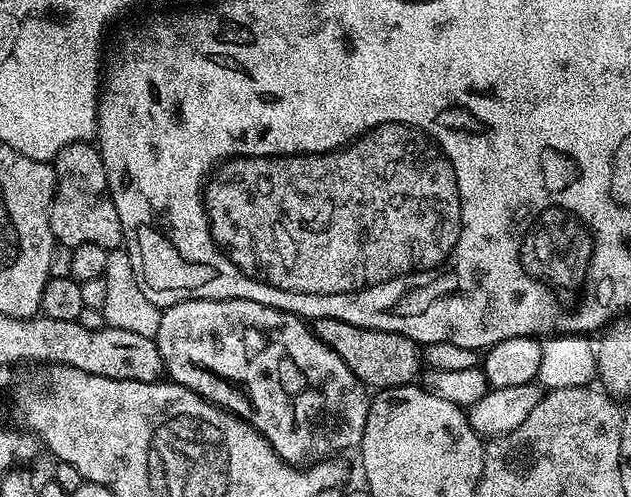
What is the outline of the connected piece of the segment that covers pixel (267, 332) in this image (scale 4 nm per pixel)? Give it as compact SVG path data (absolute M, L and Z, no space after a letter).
M193 299L166 306L163 309L161 327L157 327L157 335L154 339L161 351L166 376L170 380L176 385L184 385L189 391L201 395L205 401L211 401L220 409L225 409L228 413L250 423L271 444L273 451L277 451L281 460L296 467L306 467L317 461L325 461L336 455L343 455L339 453L345 452L346 449L354 450L361 443L369 404L368 386L361 384L353 375L353 371L349 371L349 367L341 363L341 355L337 355L337 351L325 347L325 343L317 339L314 328L304 318L273 307L265 307L265 303L253 303L249 299L225 299L224 301Z

